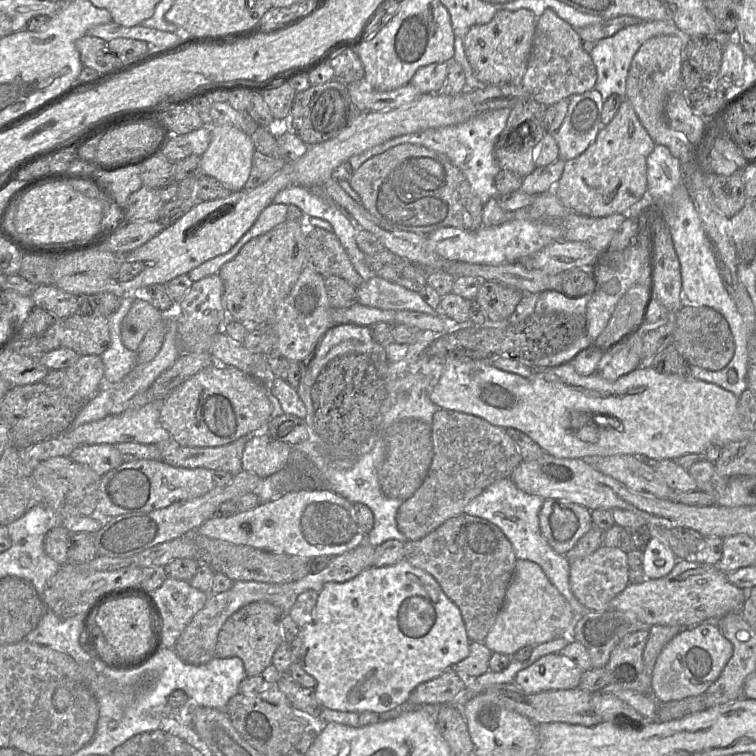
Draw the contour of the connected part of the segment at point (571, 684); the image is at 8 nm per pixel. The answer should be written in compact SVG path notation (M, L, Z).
M561 653L541 657L519 670L514 683L527 694L570 690L580 686L582 671Z

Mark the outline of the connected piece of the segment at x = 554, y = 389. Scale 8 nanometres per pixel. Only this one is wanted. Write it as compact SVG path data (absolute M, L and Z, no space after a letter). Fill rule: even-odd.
M451 359L443 369L442 375L438 383L430 392L431 401L441 409L452 410L477 416L489 422L492 425L508 429L513 428L521 431L537 443L545 453L555 458L571 458L584 459L590 457L606 457L613 455L632 455L638 458L643 458L646 462L659 460L676 460L686 454L705 454L705 450L709 445L716 445L720 448L728 443L745 440L752 430L748 429L743 417L738 412L738 397L729 391L722 389L716 384L697 380L691 376L683 377L674 374L664 374L656 371L649 365L640 365L635 370L626 375L619 377L614 381L609 381L602 378L598 374L590 376L582 376L577 373L571 362L566 362L563 365L556 367L542 367L533 370L527 378L514 373L504 372L487 364L487 361L477 361L470 359ZM586 424L592 424L596 428L597 441L589 443L582 441L577 436L577 431Z

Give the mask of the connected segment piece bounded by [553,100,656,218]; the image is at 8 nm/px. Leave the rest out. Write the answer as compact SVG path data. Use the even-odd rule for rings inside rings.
M624 100L611 122L602 127L595 141L578 157L567 160L563 173L553 188L561 203L574 213L600 218L613 214L638 218L647 199L647 157L656 143L651 139L628 100Z

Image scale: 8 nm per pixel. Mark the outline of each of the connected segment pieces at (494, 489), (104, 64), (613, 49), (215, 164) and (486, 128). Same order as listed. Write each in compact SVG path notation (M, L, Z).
M503 478L484 489L464 508L463 513L495 524L511 543L517 560L529 560L538 564L549 581L569 603L577 618L588 609L576 599L570 589L570 562L565 556L556 553L540 532L539 512L543 502L542 497L527 494L518 489L510 478Z
M86 34L76 41L75 46L83 67L92 68L98 73L117 74L126 71L131 65L131 61L123 63L108 48L107 42L98 37Z
M654 21L631 25L621 29L611 37L596 42L589 55L593 60L597 73L594 89L601 94L604 100L612 94L625 95L627 75L634 55L644 42L656 36L679 37L682 41L682 62L685 61L683 47L690 40L690 36L679 30L676 25L670 21Z
M227 124L212 125L209 146L201 156L201 171L219 180L231 192L239 192L249 178L255 151L250 136L239 128Z
M501 108L478 114L468 121L447 127L427 129L414 134L407 134L390 139L377 145L361 154L352 156L348 162L354 170L357 170L369 158L381 154L386 150L403 143L410 143L426 147L430 150L445 154L451 162L461 170L468 180L473 192L484 204L492 198L498 196L495 187L495 178L500 171L500 167L494 156L494 146L504 131L510 108Z

